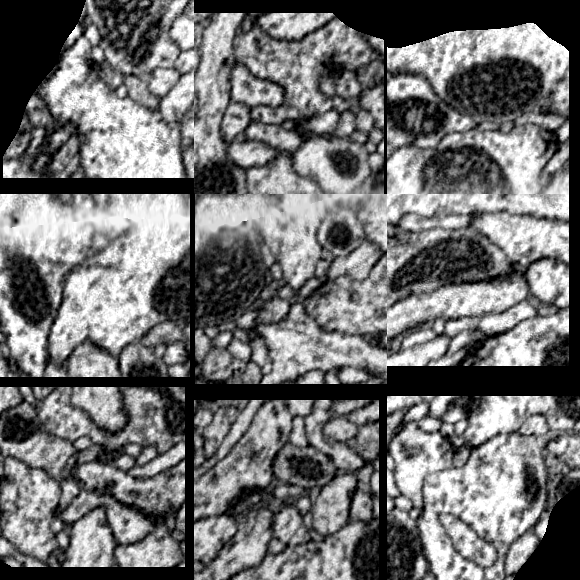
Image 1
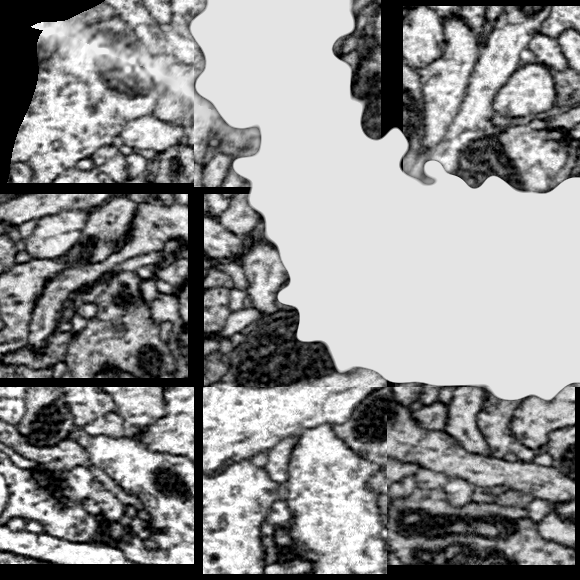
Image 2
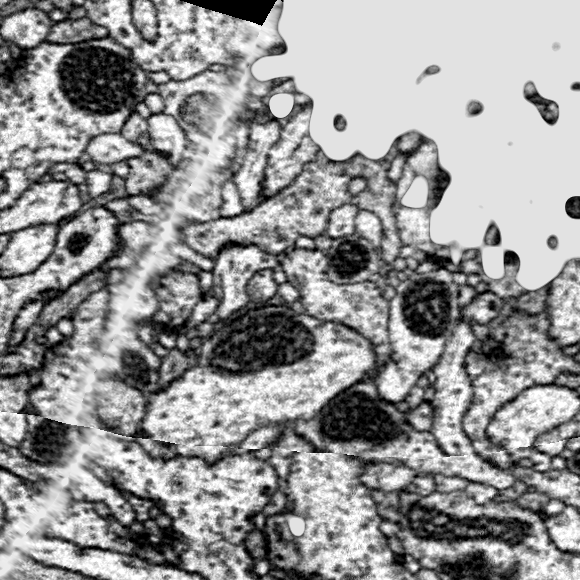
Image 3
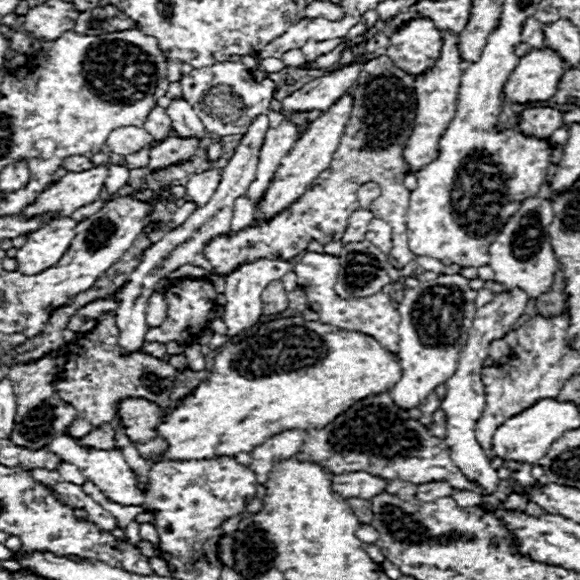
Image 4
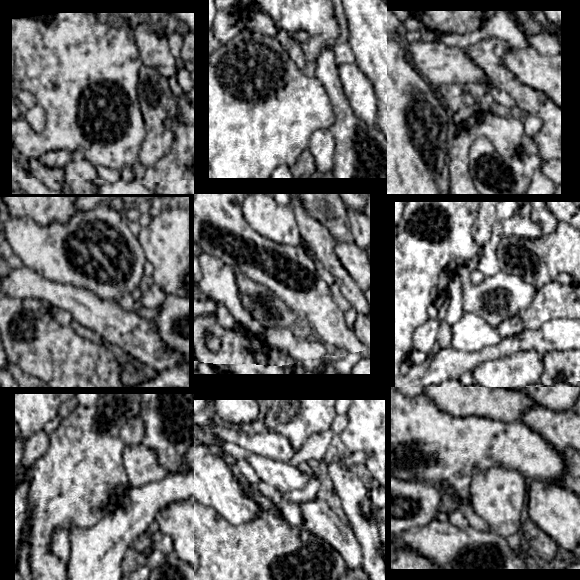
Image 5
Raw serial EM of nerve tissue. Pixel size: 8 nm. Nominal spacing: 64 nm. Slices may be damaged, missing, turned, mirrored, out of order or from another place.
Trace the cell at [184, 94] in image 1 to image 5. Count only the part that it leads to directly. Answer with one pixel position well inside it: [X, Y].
[321, 143]

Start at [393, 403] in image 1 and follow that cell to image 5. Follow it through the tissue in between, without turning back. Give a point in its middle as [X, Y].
[318, 519]

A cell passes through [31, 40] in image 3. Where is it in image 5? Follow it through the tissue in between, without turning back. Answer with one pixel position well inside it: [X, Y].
[153, 52]

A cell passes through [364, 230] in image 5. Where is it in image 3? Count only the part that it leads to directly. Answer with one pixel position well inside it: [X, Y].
[61, 172]

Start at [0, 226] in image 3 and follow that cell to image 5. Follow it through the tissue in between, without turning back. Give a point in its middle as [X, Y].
[359, 266]

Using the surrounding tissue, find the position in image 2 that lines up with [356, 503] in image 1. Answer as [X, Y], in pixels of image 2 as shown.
[167, 112]

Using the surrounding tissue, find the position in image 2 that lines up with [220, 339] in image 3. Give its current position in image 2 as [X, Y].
[252, 352]

